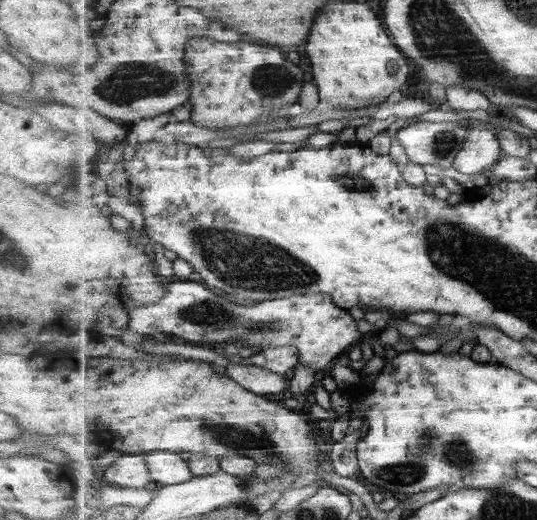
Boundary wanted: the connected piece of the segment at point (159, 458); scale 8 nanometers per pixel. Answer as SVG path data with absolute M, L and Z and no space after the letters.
M152 451L146 454L148 470L152 483L178 485L194 479L188 461L184 461L178 453L168 451Z

